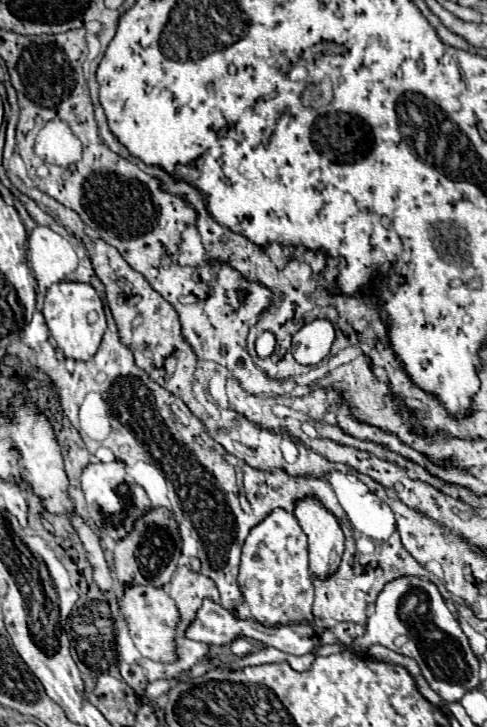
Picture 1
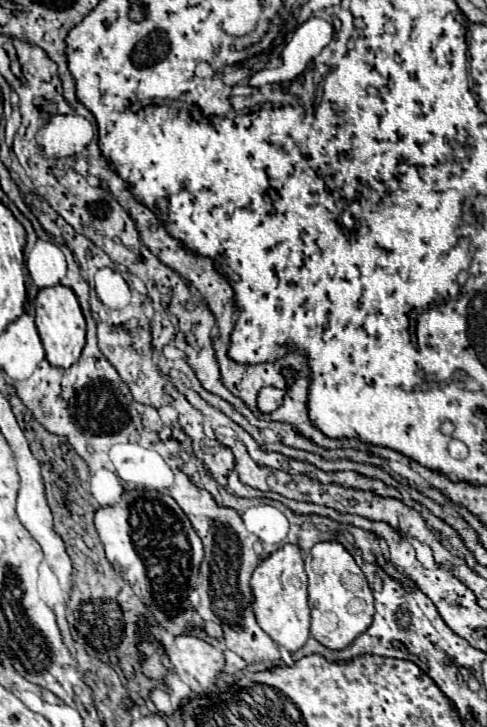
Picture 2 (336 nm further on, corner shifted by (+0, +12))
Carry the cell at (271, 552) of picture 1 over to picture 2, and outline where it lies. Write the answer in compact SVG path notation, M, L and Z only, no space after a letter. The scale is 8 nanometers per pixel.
M286 544L254 570L254 614L260 628L290 654L298 652L310 638L310 608L306 600L306 572L302 568L302 552L294 544Z

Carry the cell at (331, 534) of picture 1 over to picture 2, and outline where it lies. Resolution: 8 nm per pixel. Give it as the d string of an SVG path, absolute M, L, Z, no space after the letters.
M320 542L306 554L308 606L312 616L312 636L330 650L348 648L372 624L374 598L364 572L340 542Z

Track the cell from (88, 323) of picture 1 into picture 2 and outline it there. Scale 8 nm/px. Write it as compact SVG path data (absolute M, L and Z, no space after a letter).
M62 284L42 288L36 296L36 328L42 340L42 346L46 346L46 360L50 366L58 368L70 368L78 358L84 348L84 336L86 336L86 322L78 304L78 298L74 292Z

